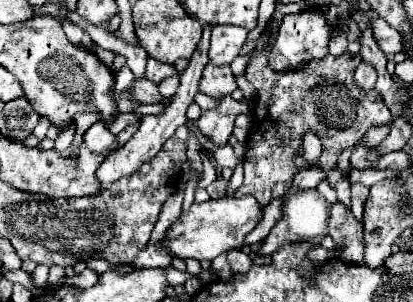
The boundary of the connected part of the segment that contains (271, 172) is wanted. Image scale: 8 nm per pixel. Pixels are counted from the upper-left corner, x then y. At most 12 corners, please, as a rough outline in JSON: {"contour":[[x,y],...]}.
{"contour":[[360,56],[272,72],[256,88],[244,184],[260,206],[284,196],[306,128],[328,172],[368,128],[392,124],[354,86]]}

